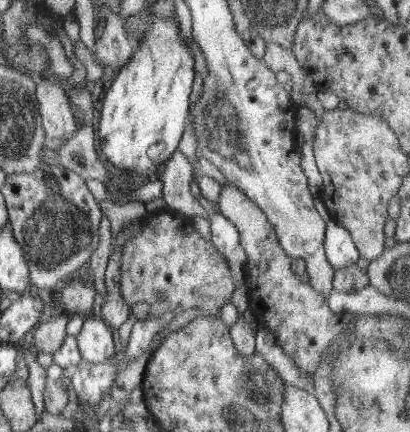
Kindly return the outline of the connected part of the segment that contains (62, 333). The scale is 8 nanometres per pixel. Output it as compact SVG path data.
M66 313L53 316L52 319L43 320L34 328L28 340L35 351L54 353L62 347L66 334L68 316Z

